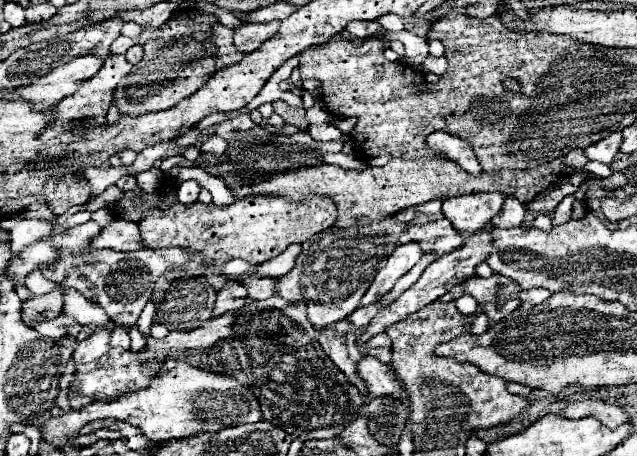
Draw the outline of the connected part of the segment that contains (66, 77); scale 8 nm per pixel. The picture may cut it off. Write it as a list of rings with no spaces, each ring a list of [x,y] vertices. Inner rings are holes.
[[[82,54],[76,56],[70,64],[58,66],[56,70],[48,72],[46,76],[38,78],[34,84],[20,86],[16,92],[36,108],[44,110],[54,106],[64,96],[76,92],[88,78],[92,78],[104,66],[104,58],[96,54]]]

